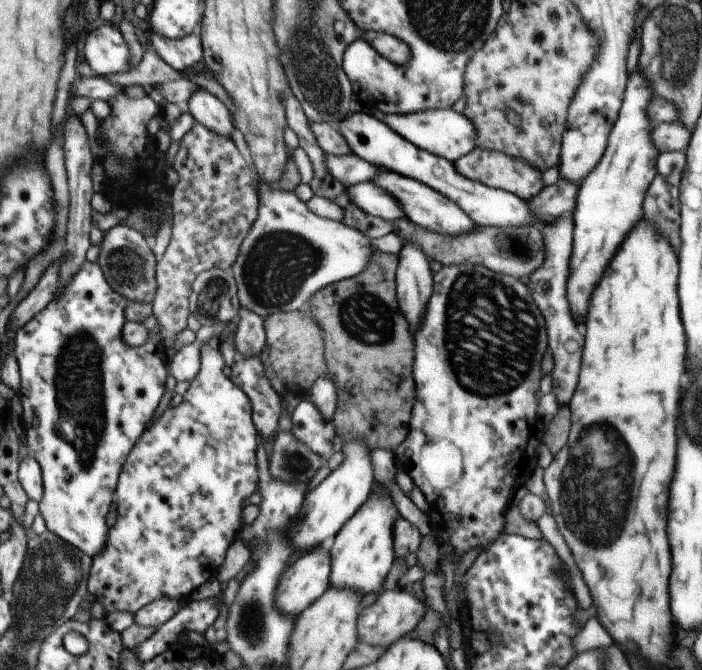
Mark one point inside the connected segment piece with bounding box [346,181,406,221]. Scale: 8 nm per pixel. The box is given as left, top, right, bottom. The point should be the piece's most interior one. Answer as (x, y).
(371, 199)

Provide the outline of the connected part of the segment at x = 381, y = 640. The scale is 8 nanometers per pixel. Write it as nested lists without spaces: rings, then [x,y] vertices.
[[[396,587],[391,591],[383,591],[378,595],[376,602],[360,610],[356,624],[358,640],[370,646],[387,648],[400,638],[408,636],[424,618],[424,614],[426,614],[426,606],[411,593],[410,589]]]

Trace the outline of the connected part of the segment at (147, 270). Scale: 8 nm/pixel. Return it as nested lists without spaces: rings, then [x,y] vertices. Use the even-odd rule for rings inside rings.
[[[118,224],[105,232],[100,244],[97,263],[106,274],[111,287],[129,302],[152,305],[152,297],[158,290],[156,282],[158,264],[152,252],[152,242],[148,241],[140,231],[128,225]]]

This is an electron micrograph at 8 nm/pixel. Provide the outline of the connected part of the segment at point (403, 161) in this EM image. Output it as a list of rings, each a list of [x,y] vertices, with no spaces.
[[[353,111],[344,120],[340,120],[338,130],[346,139],[351,152],[358,158],[427,184],[432,190],[440,191],[440,194],[446,196],[448,200],[456,202],[477,226],[494,226],[494,228],[538,226],[541,228],[550,221],[538,220],[538,216],[530,210],[526,201],[514,193],[486,186],[456,172],[455,165],[450,160],[414,146],[370,113]]]

